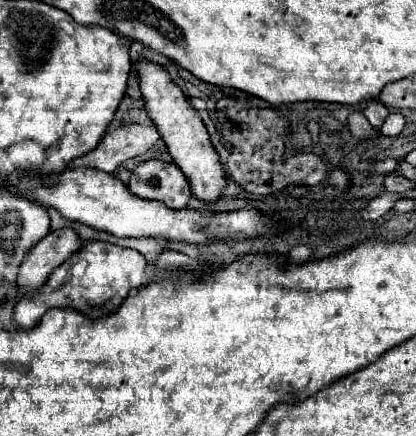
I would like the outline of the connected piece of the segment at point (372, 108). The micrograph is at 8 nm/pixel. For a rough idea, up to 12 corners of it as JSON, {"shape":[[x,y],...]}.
{"shape":[[378,98],[364,102],[364,116],[378,130],[388,108]]}

